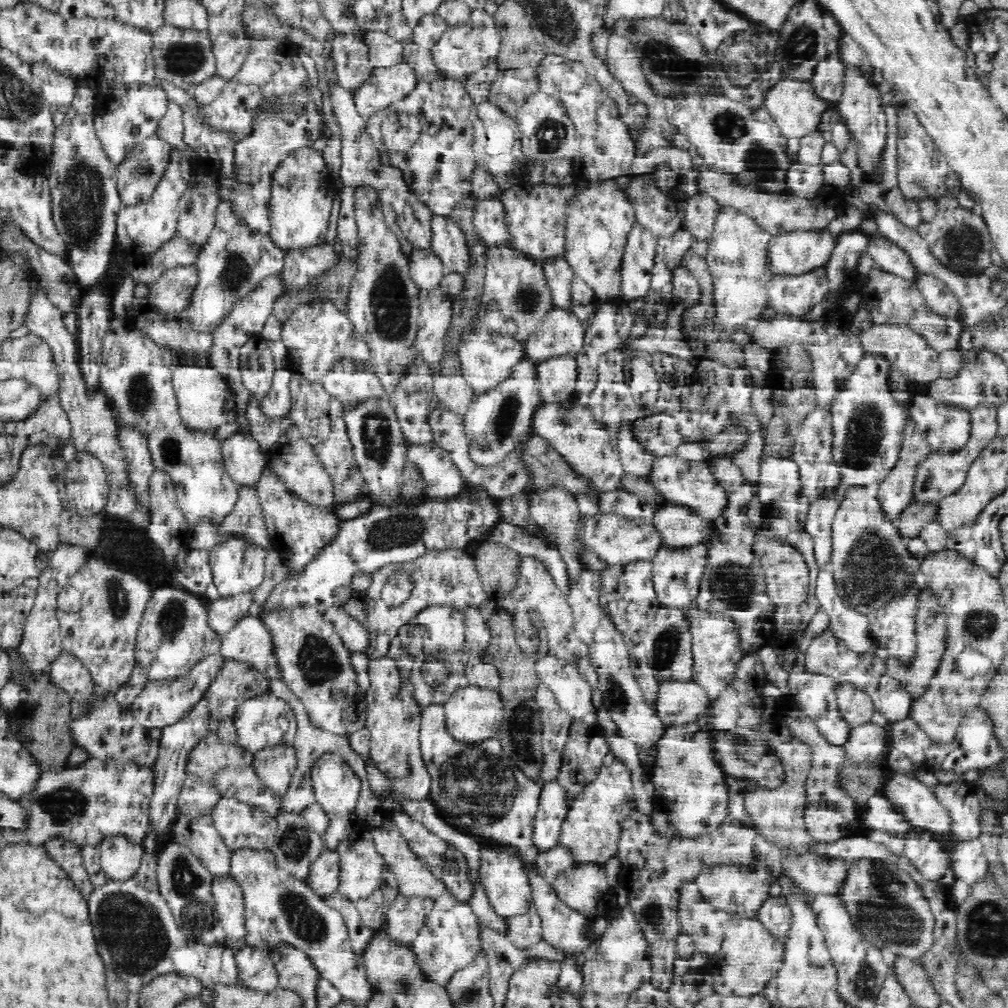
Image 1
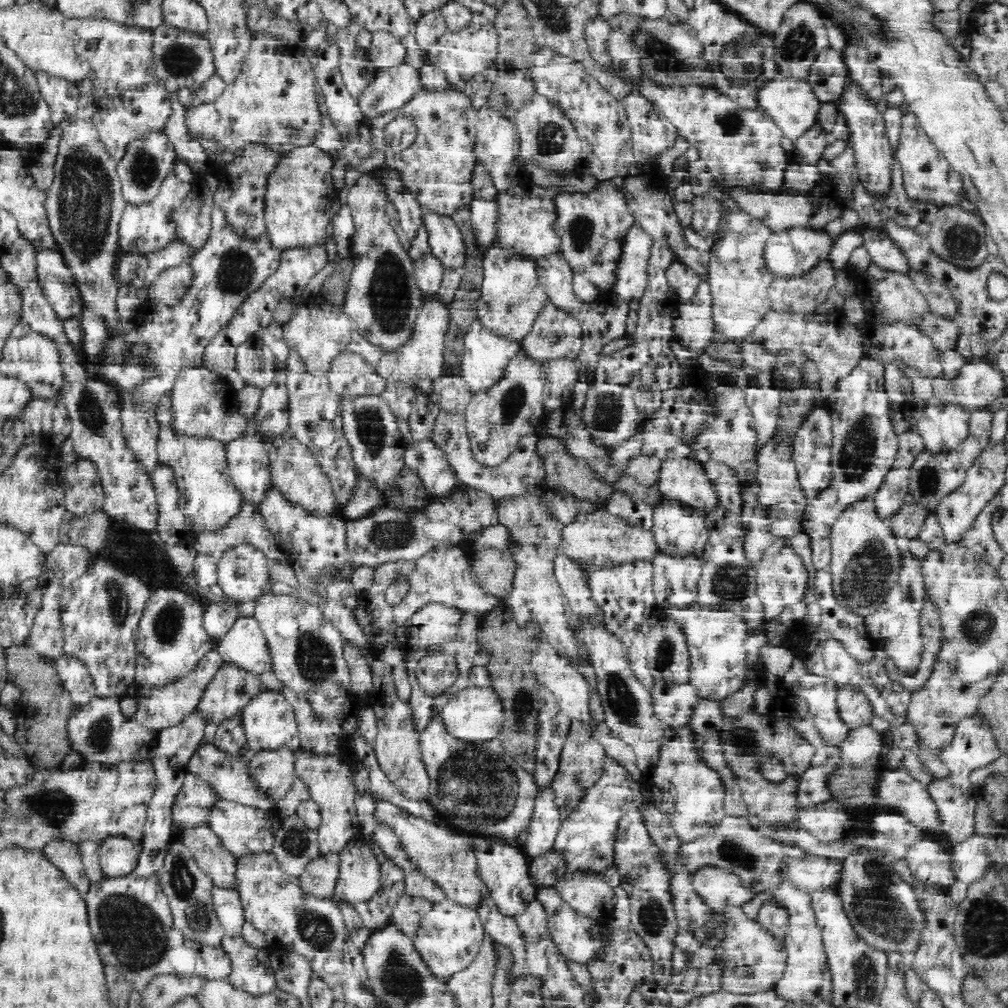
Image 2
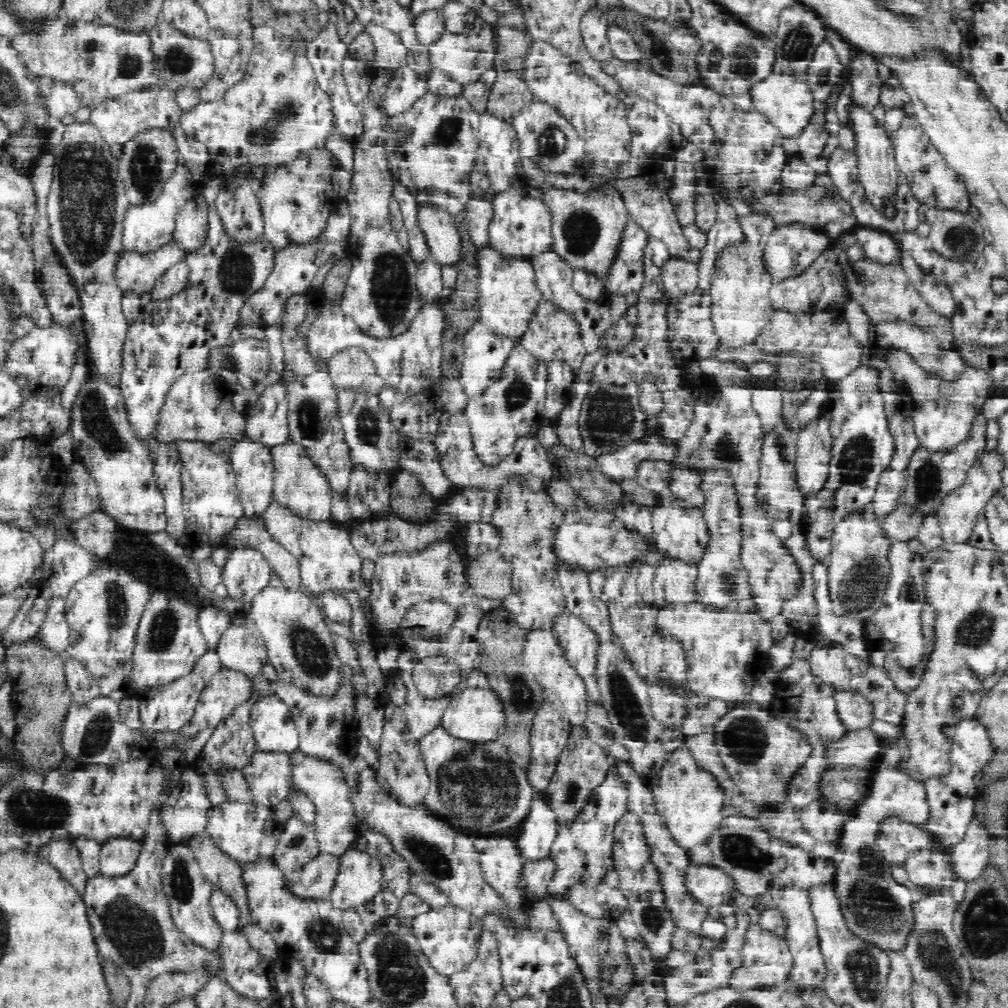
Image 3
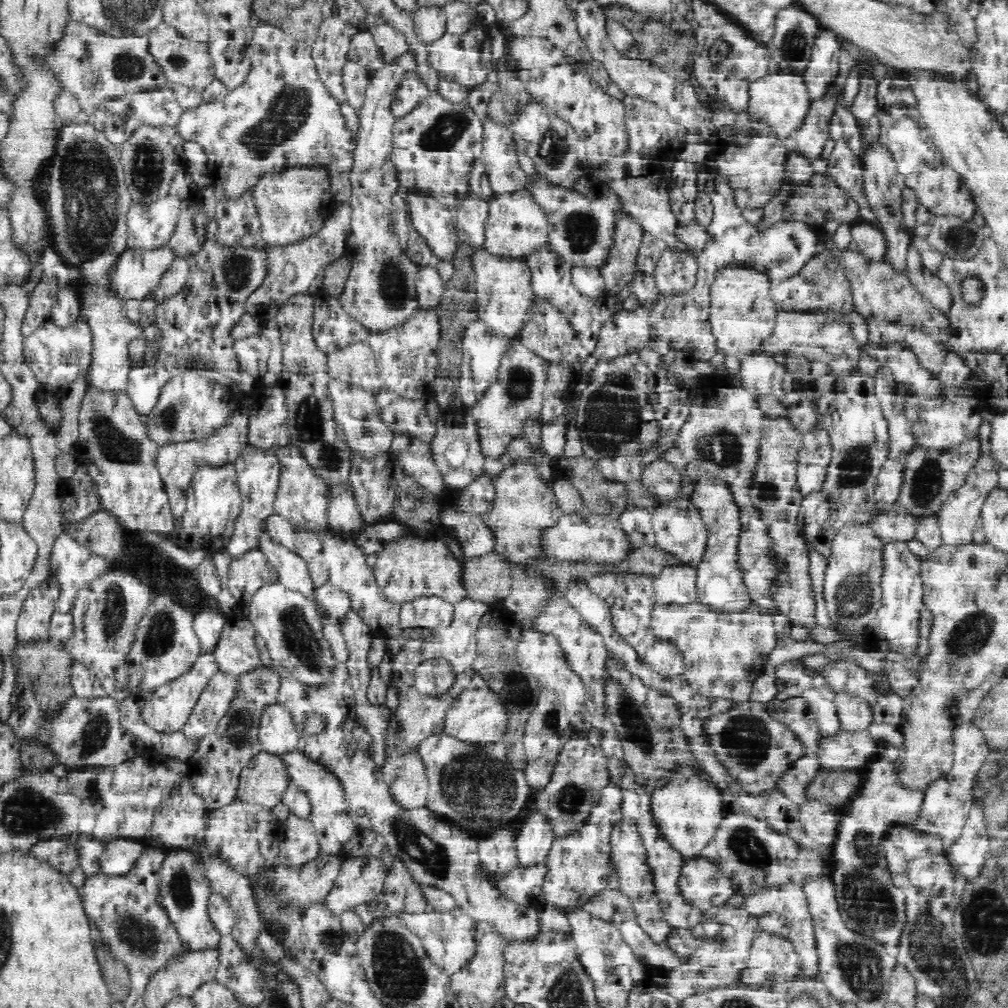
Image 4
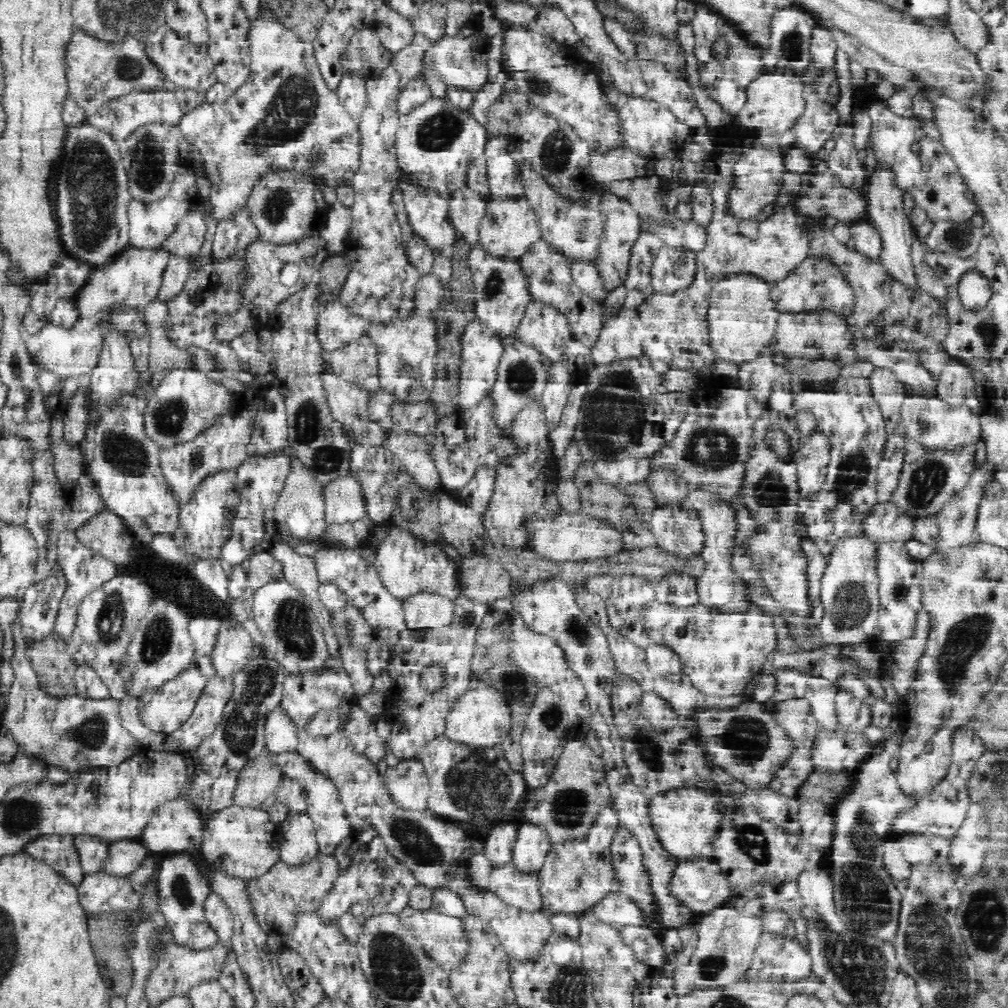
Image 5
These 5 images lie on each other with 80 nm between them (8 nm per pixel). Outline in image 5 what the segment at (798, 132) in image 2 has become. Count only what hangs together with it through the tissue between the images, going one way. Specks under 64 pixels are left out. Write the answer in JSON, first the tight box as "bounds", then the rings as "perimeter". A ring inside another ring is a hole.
{"bounds":[732,71,806,132],"perimeter":[[[780,71],[778,74],[762,73],[758,75],[746,88],[747,102],[742,108],[742,112],[733,118],[732,124],[744,126],[750,129],[750,124],[756,122],[757,129],[772,128],[778,132],[784,132],[795,123],[806,106],[805,86],[803,85],[802,77],[798,75],[786,76],[786,72]]]}

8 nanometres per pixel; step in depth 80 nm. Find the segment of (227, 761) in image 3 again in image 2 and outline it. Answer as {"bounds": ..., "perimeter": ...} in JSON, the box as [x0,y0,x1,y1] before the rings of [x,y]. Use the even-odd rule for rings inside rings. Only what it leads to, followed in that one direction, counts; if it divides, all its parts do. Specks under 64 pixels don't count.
{"bounds":[211,710,254,760],"perimeter":[[[242,710],[237,713],[232,718],[222,720],[219,723],[216,737],[211,745],[230,757],[249,760],[254,752],[248,745],[248,736],[243,726]]]}

